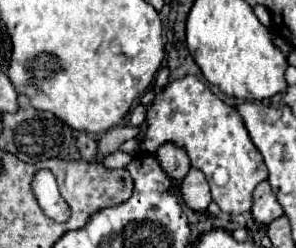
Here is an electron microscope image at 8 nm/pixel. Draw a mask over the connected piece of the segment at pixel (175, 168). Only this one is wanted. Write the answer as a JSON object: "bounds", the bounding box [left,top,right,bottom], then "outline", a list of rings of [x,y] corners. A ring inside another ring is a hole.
{"bounds":[157,143,191,187],"outline":[[[165,143],[165,147],[157,149],[157,163],[161,165],[163,173],[173,181],[175,187],[179,187],[191,169],[189,157],[179,147],[173,147],[171,143]]]}

